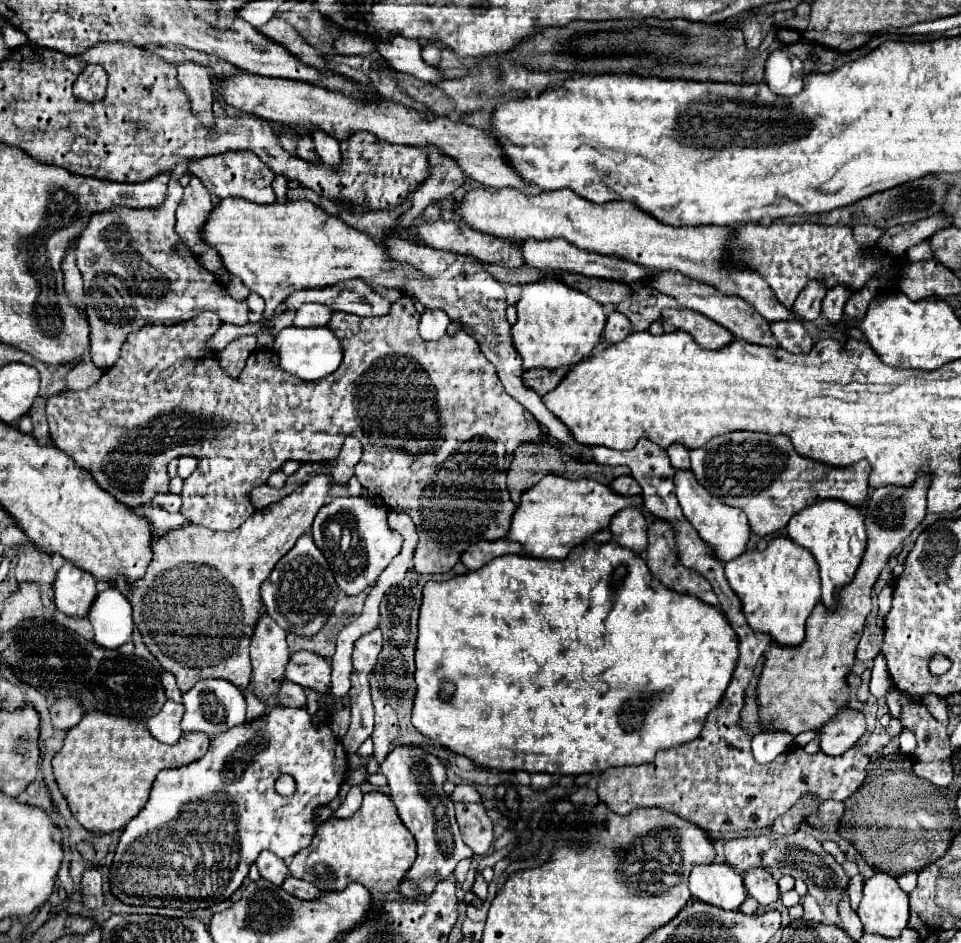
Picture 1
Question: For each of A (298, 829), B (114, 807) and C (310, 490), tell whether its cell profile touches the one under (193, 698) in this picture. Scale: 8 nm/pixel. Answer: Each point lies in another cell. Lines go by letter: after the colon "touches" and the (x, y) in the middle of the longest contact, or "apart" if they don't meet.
A: touches (228, 729)
B: touches (198, 731)
C: touches (215, 678)

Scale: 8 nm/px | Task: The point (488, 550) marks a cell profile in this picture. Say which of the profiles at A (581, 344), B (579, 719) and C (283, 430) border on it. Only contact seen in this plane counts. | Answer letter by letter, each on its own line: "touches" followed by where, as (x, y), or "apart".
A: apart
B: touches (495, 558)
C: touches (478, 542)

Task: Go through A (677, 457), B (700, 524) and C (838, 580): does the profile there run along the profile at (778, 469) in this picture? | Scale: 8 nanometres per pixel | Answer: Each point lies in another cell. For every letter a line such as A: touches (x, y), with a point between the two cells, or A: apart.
A: touches (689, 460)
B: touches (721, 499)
C: touches (820, 501)

